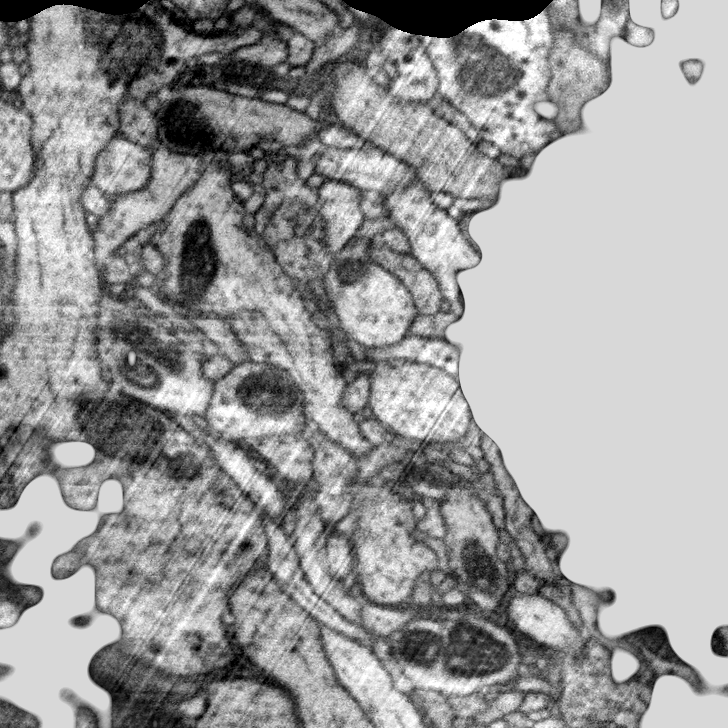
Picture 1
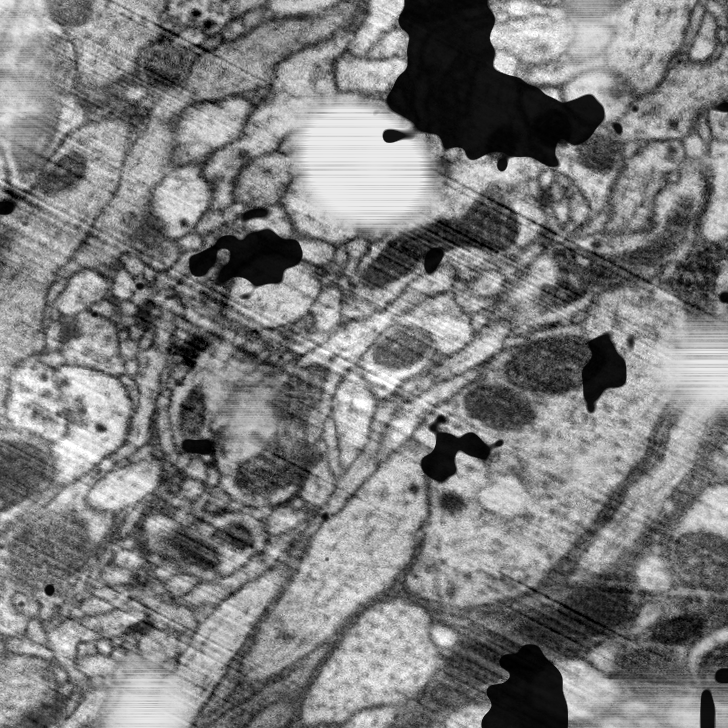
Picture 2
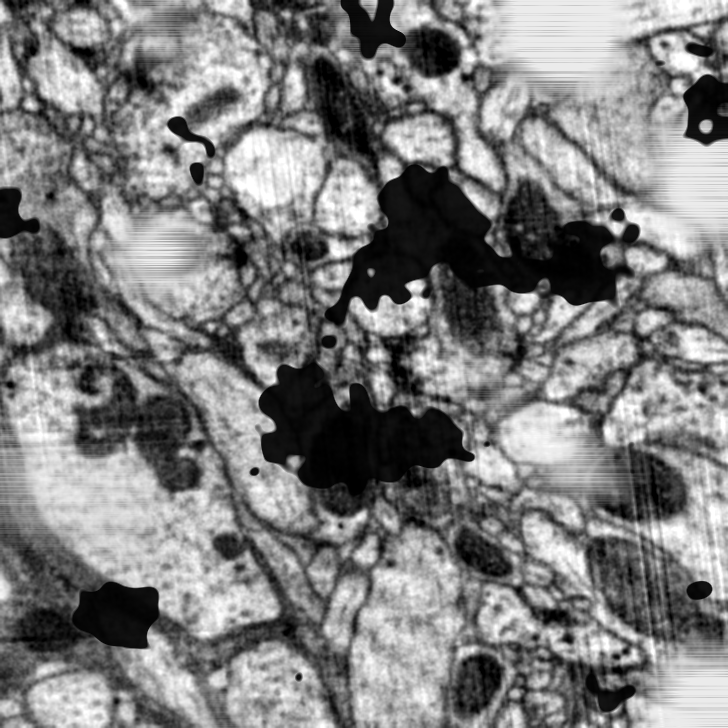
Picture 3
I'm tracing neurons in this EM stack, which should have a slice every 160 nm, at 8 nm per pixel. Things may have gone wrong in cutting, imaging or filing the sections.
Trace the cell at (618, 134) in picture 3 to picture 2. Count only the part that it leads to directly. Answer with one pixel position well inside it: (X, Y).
(111, 18)

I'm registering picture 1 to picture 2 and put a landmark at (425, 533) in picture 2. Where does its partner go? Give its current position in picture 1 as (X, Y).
(219, 613)

